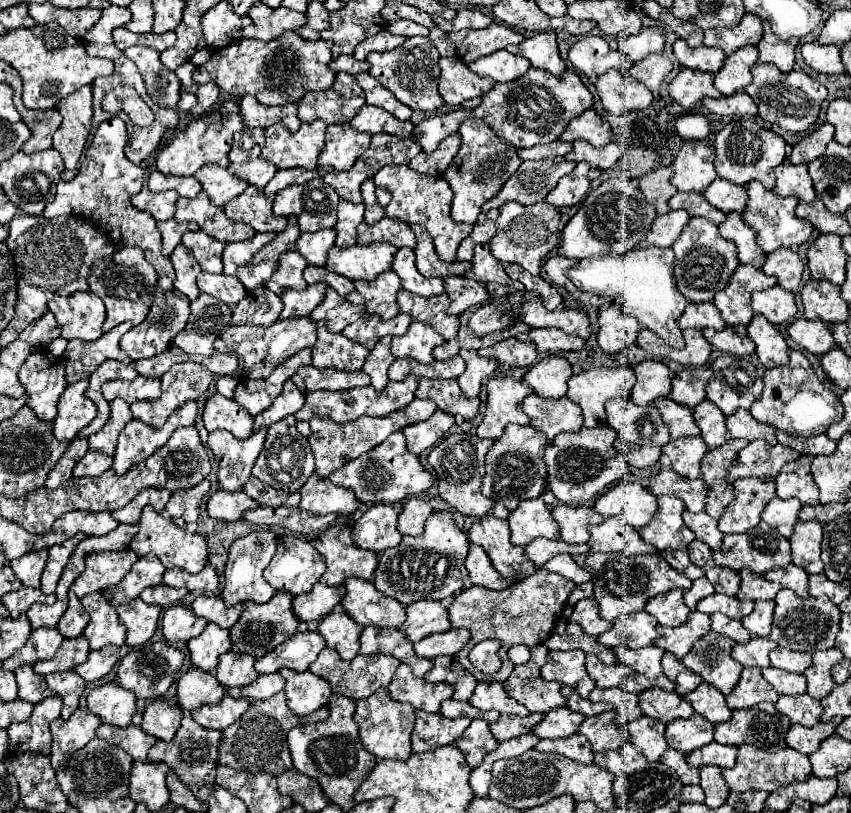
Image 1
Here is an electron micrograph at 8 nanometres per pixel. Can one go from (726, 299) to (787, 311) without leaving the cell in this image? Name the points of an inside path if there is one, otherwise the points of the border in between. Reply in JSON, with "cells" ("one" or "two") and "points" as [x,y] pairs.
{"cells":"two","points":[[754,314],[751,302],[752,293],[754,293],[754,291],[759,290],[768,290],[769,288],[778,285]]}

